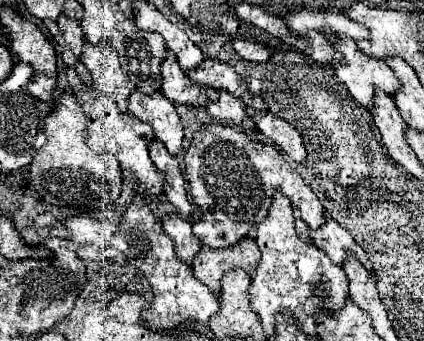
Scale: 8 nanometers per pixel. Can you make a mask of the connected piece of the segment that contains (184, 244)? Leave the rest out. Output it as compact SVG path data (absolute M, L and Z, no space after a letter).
M164 215L162 225L166 235L172 237L176 245L176 255L182 261L192 263L192 257L200 251L200 241L192 233L192 219L184 219L180 215Z

